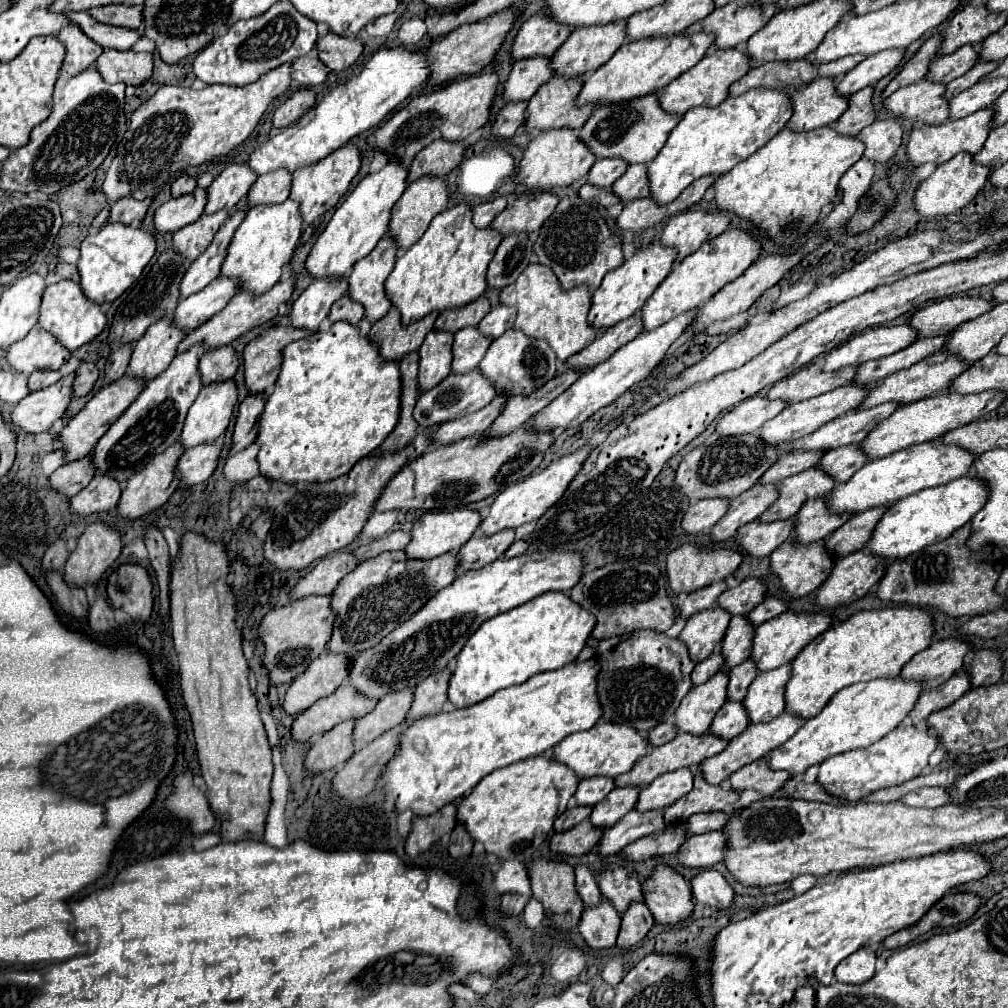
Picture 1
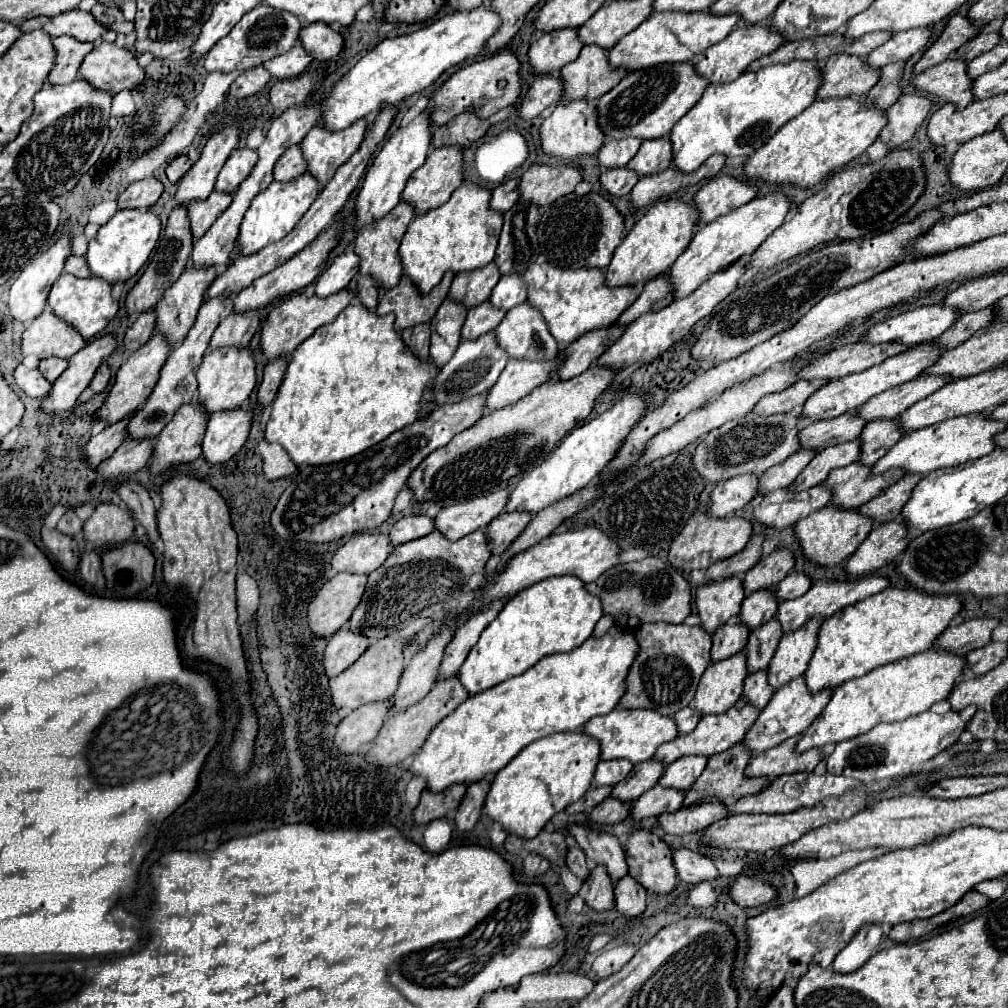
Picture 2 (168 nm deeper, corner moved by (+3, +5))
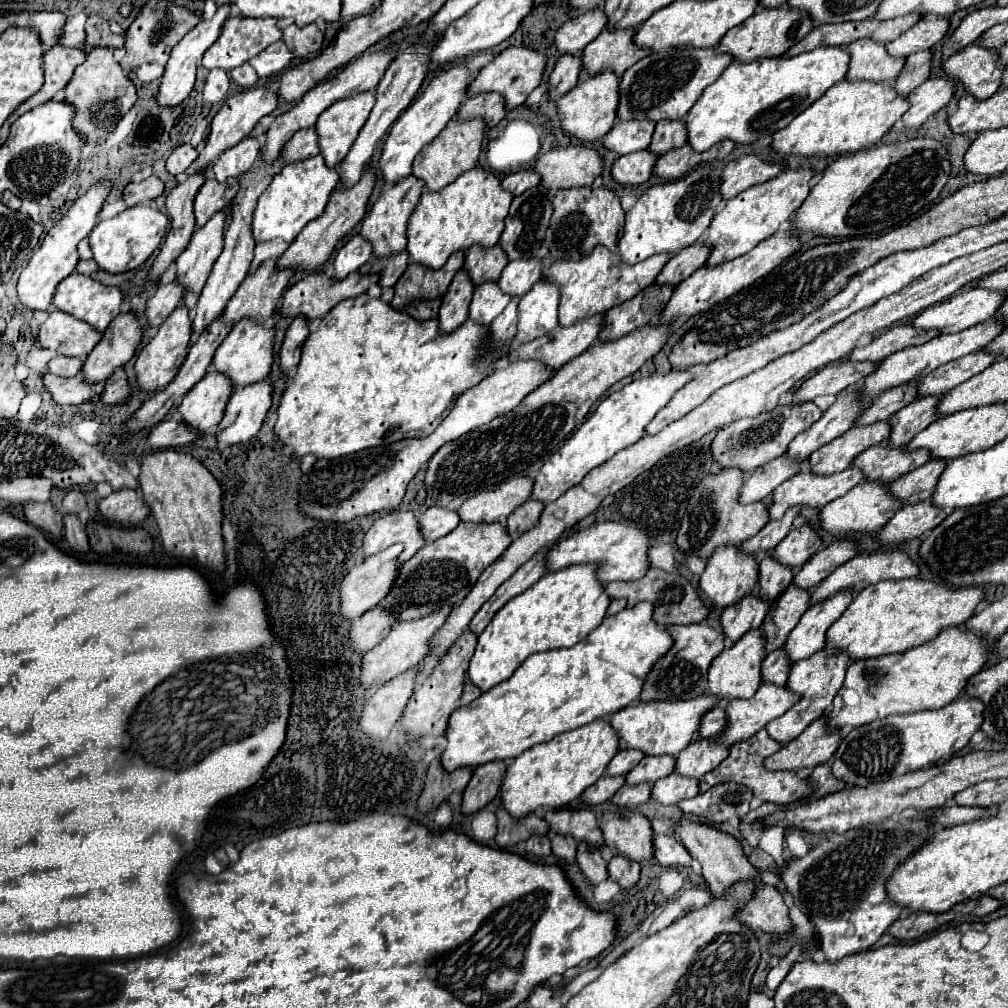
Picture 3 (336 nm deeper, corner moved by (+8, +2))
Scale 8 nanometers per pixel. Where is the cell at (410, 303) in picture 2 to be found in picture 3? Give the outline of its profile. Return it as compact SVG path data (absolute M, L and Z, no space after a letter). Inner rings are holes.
M453 254L443 270L427 270L427 266L411 262L395 284L395 298L391 300L391 304L395 308L403 308L415 298L441 298L457 270L461 270L463 258L465 254Z

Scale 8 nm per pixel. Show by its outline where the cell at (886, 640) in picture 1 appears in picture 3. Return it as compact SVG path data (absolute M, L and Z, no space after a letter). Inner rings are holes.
M923 578L877 582L875 586L867 586L855 594L845 614L829 628L825 648L831 654L837 650L845 650L849 652L851 660L905 652L913 646L929 642L943 628L965 624L983 598L985 590L979 586L949 588L945 584Z

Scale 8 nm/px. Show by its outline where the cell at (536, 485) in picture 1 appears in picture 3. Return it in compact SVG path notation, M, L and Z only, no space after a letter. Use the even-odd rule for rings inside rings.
M691 368L675 370L663 376L647 376L633 380L625 384L621 390L609 394L605 400L601 400L597 410L579 426L579 430L575 430L573 436L543 464L541 472L535 476L531 498L543 500L547 504L555 502L571 486L579 484L593 468L613 458L619 450L635 444L643 436L643 430L649 424L649 420L653 420L655 414L671 400L671 396L691 380L693 380Z

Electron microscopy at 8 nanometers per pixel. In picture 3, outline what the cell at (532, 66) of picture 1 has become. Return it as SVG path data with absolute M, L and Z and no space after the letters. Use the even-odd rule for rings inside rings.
M603 8L587 10L585 14L579 14L565 22L557 34L555 44L561 54L579 54L595 36L605 28L607 16L603 14Z

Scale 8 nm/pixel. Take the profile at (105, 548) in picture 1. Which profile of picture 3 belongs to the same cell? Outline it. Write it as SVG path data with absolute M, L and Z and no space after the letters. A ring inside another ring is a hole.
M123 488L103 498L99 504L99 512L109 522L115 522L121 526L139 526L149 516L149 506L143 502L137 490Z

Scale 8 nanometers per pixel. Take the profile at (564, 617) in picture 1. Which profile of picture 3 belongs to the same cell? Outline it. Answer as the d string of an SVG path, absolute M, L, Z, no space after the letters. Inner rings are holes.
M579 564L557 572L547 572L529 590L511 598L491 618L481 632L475 654L469 664L469 676L475 686L489 690L499 682L511 678L511 674L537 652L555 648L569 648L581 642L607 614L611 598L605 592L605 584L597 578L599 564Z

